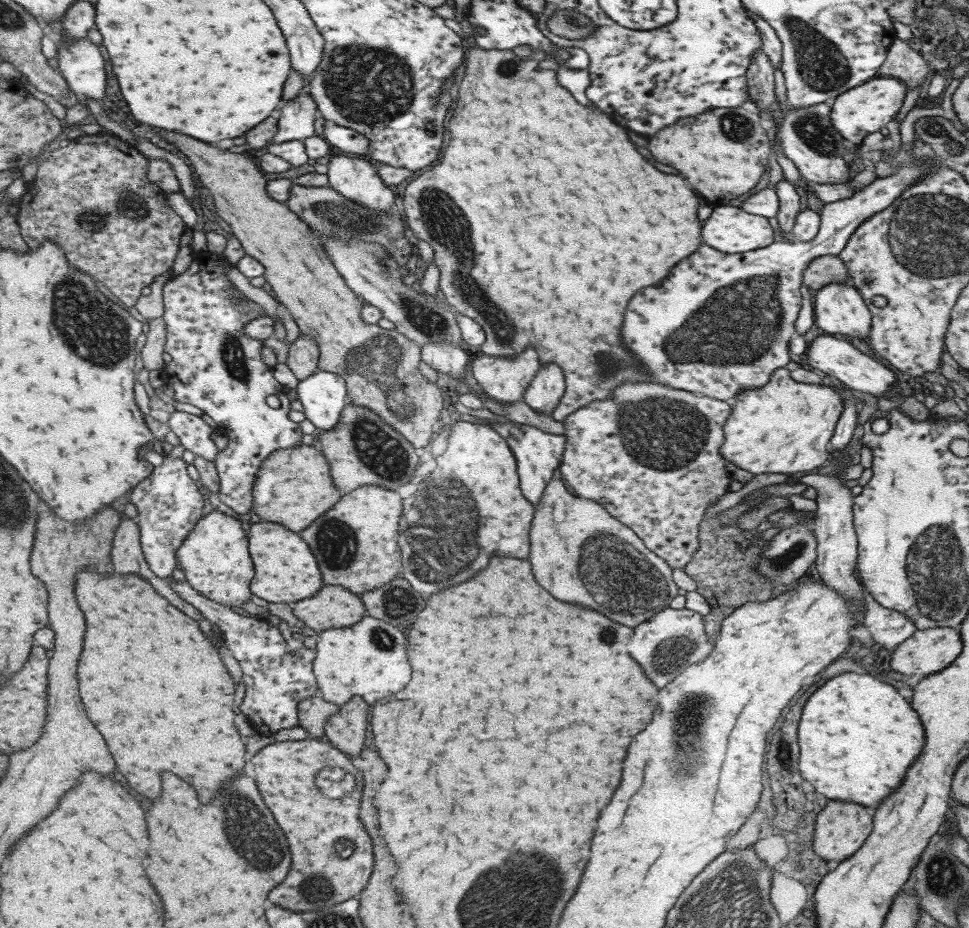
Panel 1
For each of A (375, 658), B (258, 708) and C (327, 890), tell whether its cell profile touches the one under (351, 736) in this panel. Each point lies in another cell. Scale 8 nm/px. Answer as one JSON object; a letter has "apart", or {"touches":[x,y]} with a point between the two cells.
{"A":{"touches":[354,697]},"B":"apart","C":{"touches":[342,751]}}

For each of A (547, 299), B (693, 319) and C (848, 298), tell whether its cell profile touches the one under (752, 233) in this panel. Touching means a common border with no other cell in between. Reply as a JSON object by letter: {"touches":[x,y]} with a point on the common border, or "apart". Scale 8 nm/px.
{"A":{"touches":[699,233]},"B":{"touches":[735,252]},"C":"apart"}

